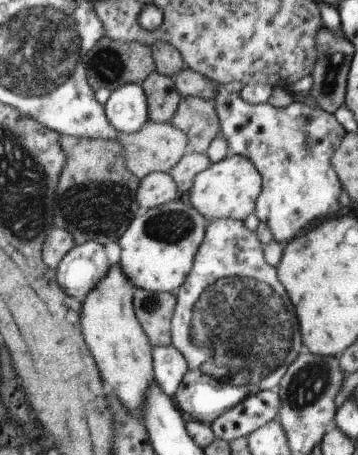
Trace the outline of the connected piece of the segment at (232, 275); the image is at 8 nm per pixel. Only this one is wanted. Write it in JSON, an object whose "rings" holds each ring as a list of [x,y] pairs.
{"rings":[[[210,221],[195,254],[194,268],[175,292],[171,345],[186,359],[188,370],[174,397],[176,406],[189,419],[211,423],[219,414],[244,402],[252,394],[263,390],[276,391],[291,362],[300,353],[308,351],[302,342],[296,310],[280,282],[279,271],[264,260],[264,247],[264,242],[260,242],[260,234],[248,230],[243,221]]]}

